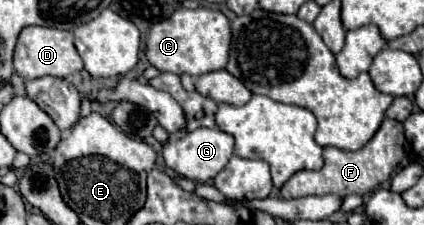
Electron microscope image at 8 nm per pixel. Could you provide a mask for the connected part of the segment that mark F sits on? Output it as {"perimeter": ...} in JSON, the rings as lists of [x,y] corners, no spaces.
{"perimeter":[[[385,118],[377,134],[359,150],[345,152],[339,148],[323,148],[323,160],[325,166],[321,170],[299,170],[293,174],[285,186],[281,188],[283,198],[301,198],[307,194],[337,194],[337,196],[349,196],[349,194],[367,194],[381,182],[389,180],[393,170],[399,166],[399,162],[407,156],[405,150],[405,136],[403,136],[403,124]]]}

